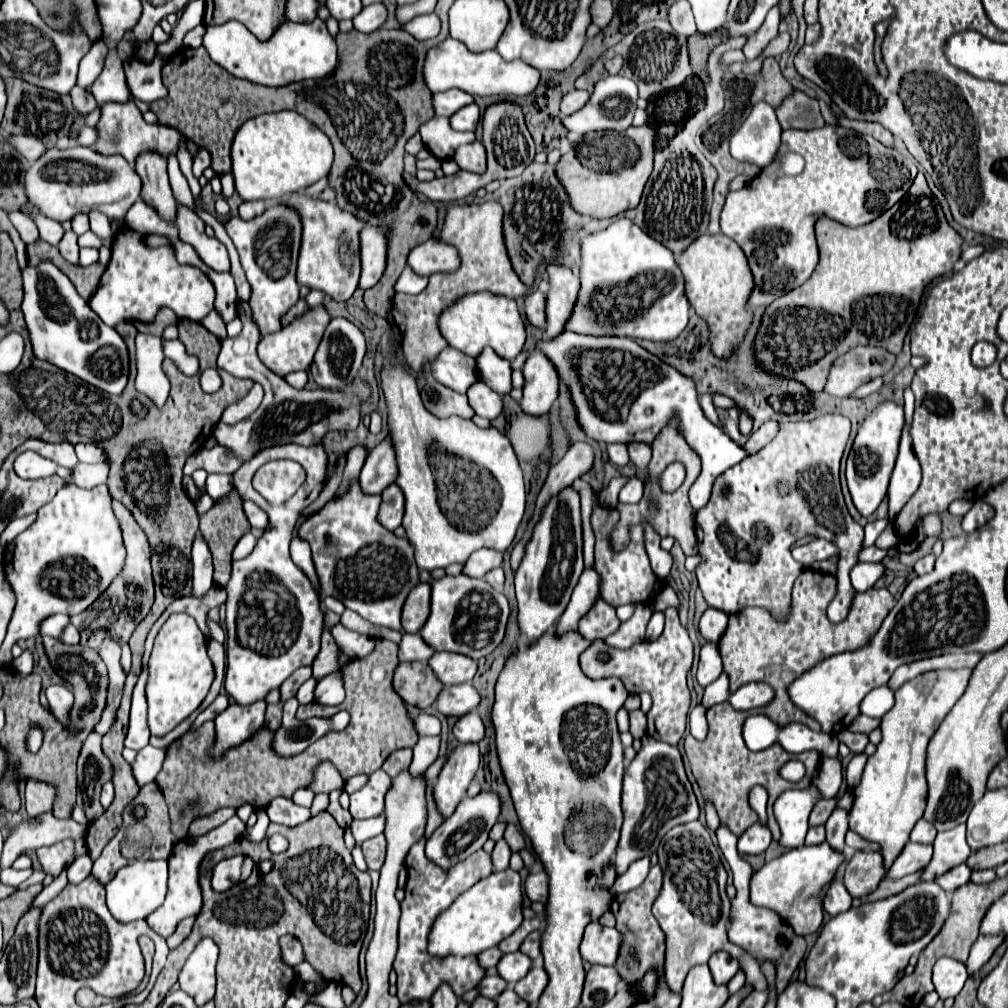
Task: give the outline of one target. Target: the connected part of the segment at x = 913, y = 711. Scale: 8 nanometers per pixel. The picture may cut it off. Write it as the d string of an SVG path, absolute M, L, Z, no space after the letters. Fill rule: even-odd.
M931 670L903 684L895 692L895 706L881 718L883 740L877 752L867 758L863 778L853 790L853 808L849 812L849 828L861 838L879 842L885 866L889 868L895 856L909 840L909 832L923 816L927 782L925 782L925 748L945 720L949 710L967 690L971 670Z

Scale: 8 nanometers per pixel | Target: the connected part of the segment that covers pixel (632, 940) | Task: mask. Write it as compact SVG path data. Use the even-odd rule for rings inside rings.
M651 866L649 876L645 878L645 882L639 888L615 896L615 900L611 904L611 912L617 918L617 928L623 932L623 944L621 944L621 952L619 952L619 960L617 960L615 968L623 976L623 982L627 982L627 984L637 982L651 966L655 966L657 970L659 970L659 966L663 966L665 934L661 932L661 926L657 924L655 916L651 914L651 906L657 900L661 886L663 886L661 866Z

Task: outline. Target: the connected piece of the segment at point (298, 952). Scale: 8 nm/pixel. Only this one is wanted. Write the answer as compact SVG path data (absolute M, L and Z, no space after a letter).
M291 934L283 936L281 948L283 948L283 960L287 960L287 964L297 966L299 962L303 962L303 946L295 936L291 936Z

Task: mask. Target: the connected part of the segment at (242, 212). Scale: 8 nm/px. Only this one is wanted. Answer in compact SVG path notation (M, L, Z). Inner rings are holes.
M259 200L259 202L243 202L241 206L239 206L239 216L243 218L243 220L253 220L253 218L257 218L257 216L261 216L263 212L265 212L265 202L263 200Z

